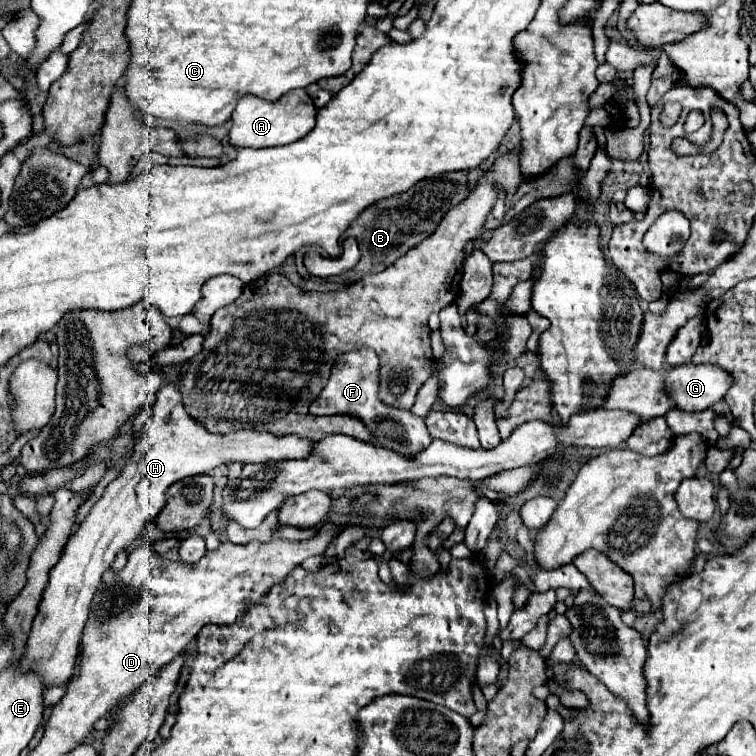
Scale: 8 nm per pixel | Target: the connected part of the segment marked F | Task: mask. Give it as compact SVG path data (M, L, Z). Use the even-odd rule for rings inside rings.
M371 349L349 351L339 357L339 361L331 369L329 383L319 393L319 397L310 402L309 413L313 415L335 415L335 413L355 415L371 431L375 443L385 445L393 449L395 453L403 453L407 457L419 453L421 449L429 445L429 441L433 441L423 417L417 417L409 409L397 409L397 407L385 405L379 399L379 357Z

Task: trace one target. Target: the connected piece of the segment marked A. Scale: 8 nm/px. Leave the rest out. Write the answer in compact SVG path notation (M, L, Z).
M293 89L279 101L265 101L255 95L243 95L233 111L229 143L235 147L275 147L303 139L315 127L317 107L305 89Z

